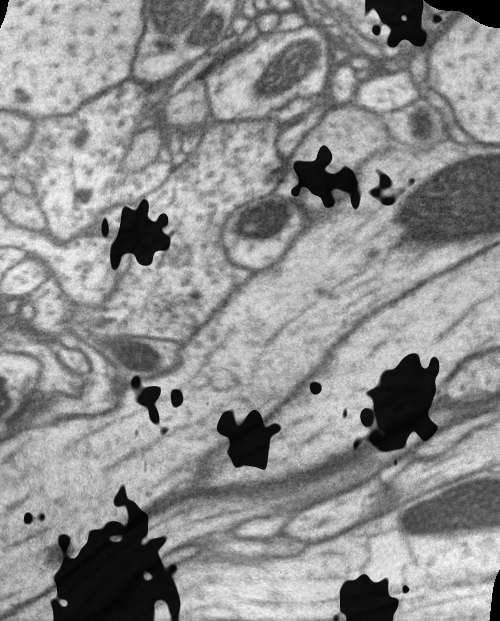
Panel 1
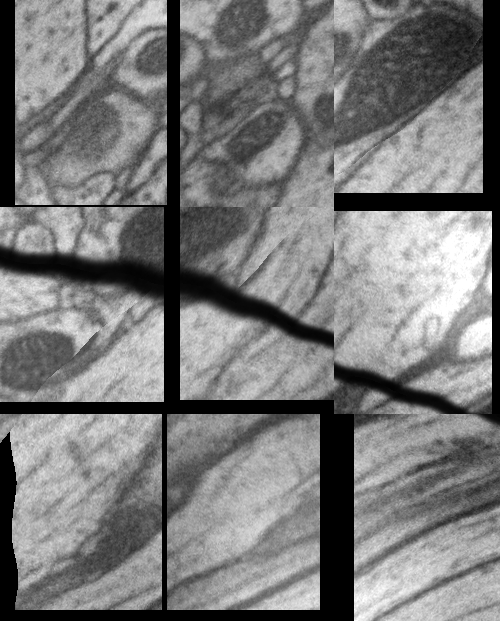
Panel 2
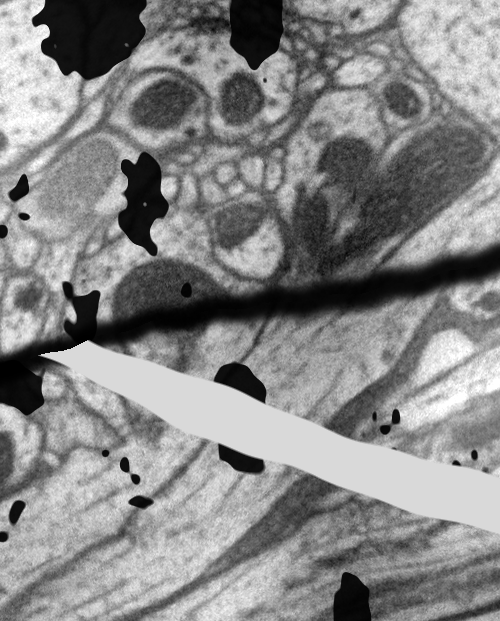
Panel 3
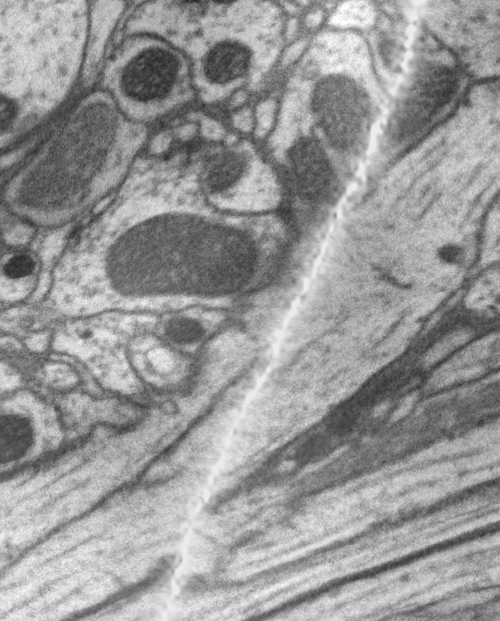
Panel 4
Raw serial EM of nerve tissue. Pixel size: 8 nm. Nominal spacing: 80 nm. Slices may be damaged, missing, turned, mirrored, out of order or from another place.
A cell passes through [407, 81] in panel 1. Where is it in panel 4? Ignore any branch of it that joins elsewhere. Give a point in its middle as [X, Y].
[361, 14]

